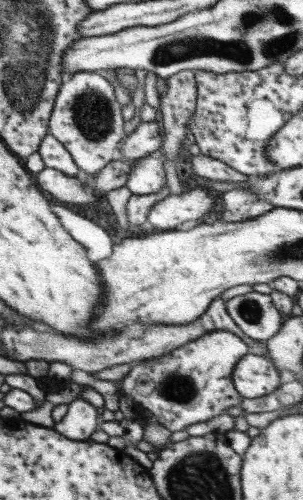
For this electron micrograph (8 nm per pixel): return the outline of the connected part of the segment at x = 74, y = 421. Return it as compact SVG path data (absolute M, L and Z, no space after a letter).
M81 398L68 404L68 411L55 425L55 430L77 442L92 440L93 434L100 428L97 406Z

